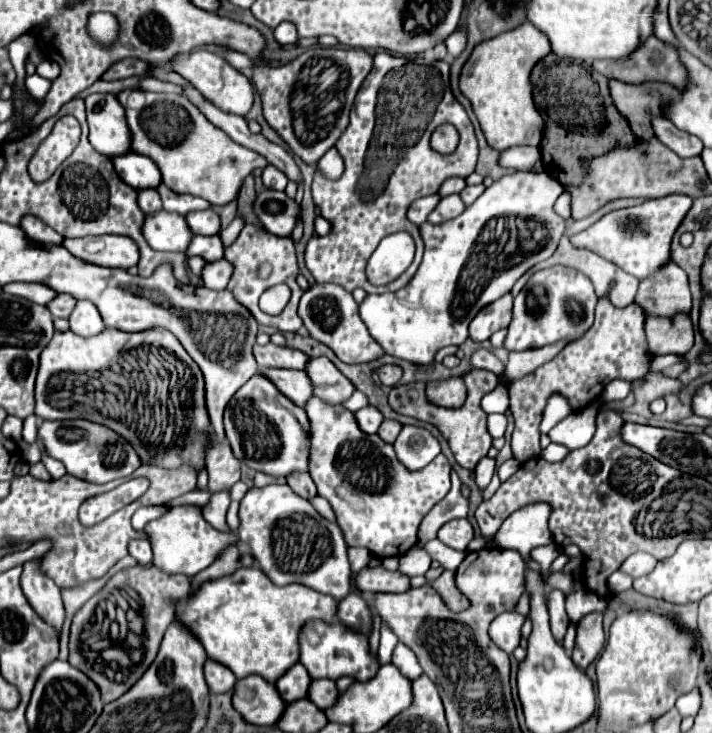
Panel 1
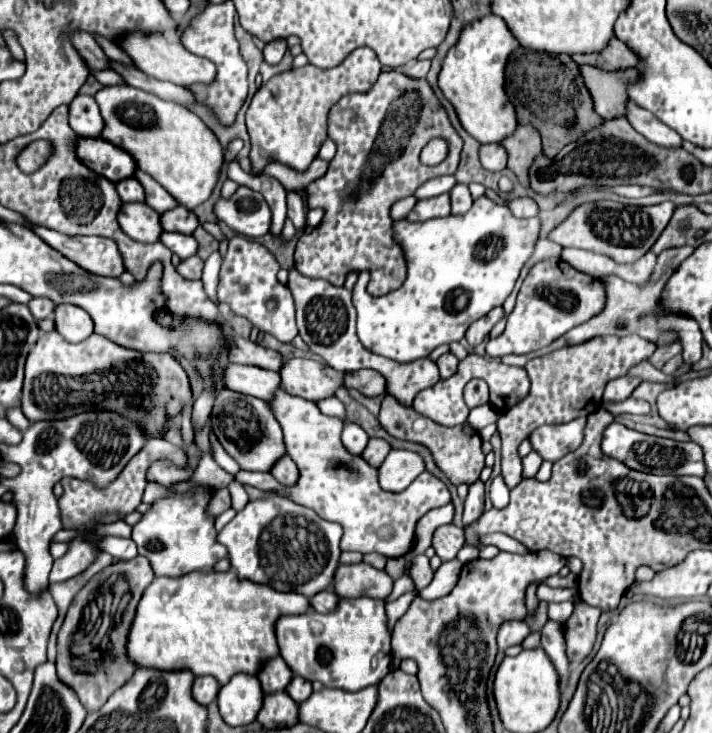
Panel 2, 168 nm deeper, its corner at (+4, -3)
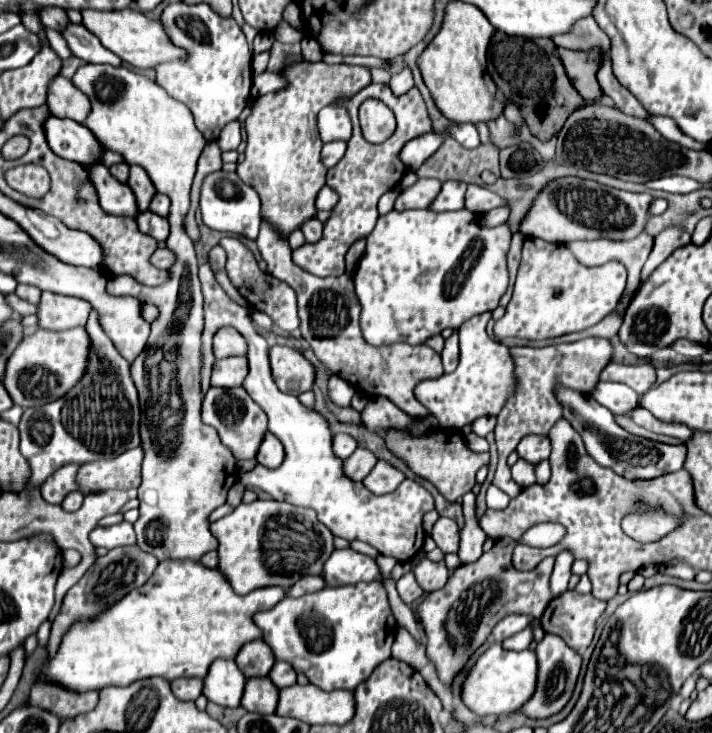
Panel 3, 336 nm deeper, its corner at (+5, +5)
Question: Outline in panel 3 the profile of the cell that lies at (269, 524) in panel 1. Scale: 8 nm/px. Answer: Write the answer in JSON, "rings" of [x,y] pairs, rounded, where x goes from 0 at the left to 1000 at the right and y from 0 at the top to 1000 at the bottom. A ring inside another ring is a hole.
{"rings":[[[389,682],[336,688],[322,704],[299,712],[296,726],[308,737],[308,778],[333,810],[367,799],[409,802],[426,786],[451,786],[456,764],[471,750],[468,729],[445,709],[440,696]]]}

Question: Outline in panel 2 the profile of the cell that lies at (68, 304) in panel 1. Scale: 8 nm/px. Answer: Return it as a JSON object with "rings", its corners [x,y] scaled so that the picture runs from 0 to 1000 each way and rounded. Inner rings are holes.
{"rings":[[[45,407],[39,412],[39,420],[45,426],[45,431],[51,437],[59,437],[59,434],[67,434],[73,431],[73,423],[76,423],[76,412],[73,409],[65,409],[65,407]]]}

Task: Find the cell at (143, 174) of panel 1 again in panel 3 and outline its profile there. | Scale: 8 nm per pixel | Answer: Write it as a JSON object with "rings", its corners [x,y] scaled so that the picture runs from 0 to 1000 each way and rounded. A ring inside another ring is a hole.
{"rings":[[[69,158],[63,164],[63,186],[69,202],[80,213],[111,221],[114,226],[139,224],[147,207],[142,194],[131,186],[131,180],[125,180],[122,172],[94,161]]]}

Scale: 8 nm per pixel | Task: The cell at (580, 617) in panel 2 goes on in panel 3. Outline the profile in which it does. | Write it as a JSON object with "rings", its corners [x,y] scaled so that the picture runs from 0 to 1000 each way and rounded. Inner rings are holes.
{"rings":[[[794,808],[777,816],[760,840],[760,854],[765,862],[788,868],[813,892],[830,879],[836,865],[836,849],[847,838],[850,821],[833,816],[830,810]]]}

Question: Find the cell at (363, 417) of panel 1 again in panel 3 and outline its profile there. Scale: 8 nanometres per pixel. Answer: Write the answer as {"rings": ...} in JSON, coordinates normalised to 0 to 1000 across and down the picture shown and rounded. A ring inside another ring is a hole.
{"rings":[[[471,592],[468,614],[471,614],[471,619],[476,625],[482,625],[482,628],[490,625],[499,617],[499,611],[501,611],[501,603],[496,600],[496,595],[490,595],[490,592]]]}

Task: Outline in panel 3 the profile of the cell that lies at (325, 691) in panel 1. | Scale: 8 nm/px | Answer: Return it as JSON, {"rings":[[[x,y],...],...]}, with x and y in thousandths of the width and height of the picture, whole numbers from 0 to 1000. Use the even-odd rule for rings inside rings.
{"rings":[[[389,903],[383,909],[383,914],[378,917],[378,925],[383,928],[383,933],[389,933],[389,939],[403,939],[417,930],[417,920],[414,920],[412,909],[400,906],[400,903]]]}

